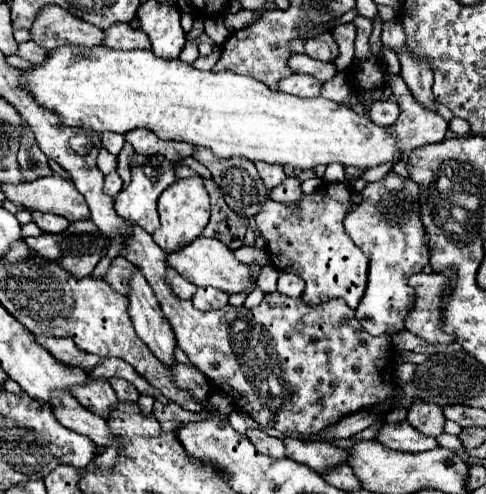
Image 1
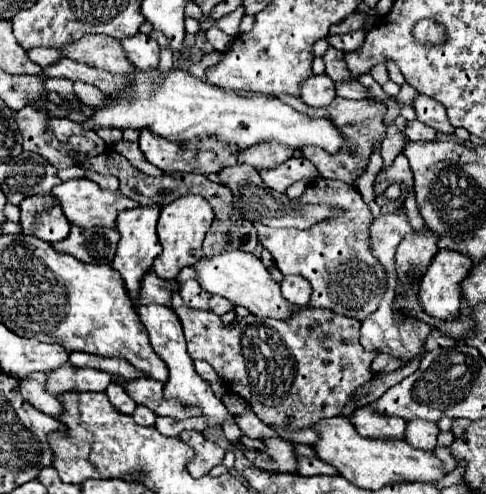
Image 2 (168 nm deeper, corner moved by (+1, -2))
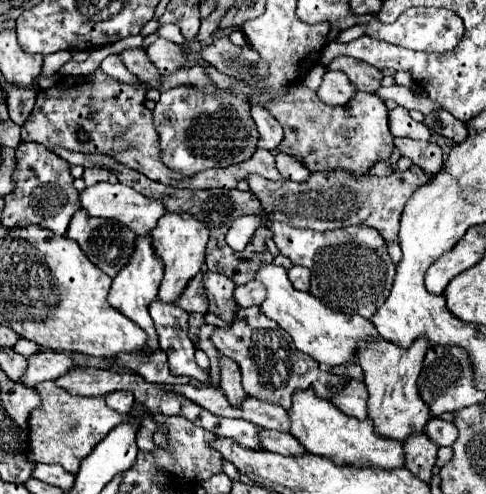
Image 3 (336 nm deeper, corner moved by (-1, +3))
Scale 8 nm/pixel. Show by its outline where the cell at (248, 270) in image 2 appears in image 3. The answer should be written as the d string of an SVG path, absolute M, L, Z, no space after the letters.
M264 263L262 267L258 267L254 273L254 281L262 281L266 289L266 299L260 305L262 313L274 319L282 329L286 329L292 335L296 349L308 353L318 363L344 365L356 355L358 339L366 339L372 337L372 333L378 333L368 319L360 315L332 311L326 305L322 305L314 295L294 289L288 281L286 271L274 263Z

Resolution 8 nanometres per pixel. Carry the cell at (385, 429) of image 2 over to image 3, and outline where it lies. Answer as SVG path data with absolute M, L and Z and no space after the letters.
M352 379L334 399L332 403L346 415L356 417L360 421L368 419L368 391L362 381Z

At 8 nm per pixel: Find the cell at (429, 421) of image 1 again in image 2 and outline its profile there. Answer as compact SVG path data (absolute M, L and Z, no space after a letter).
M408 422L406 424L404 440L418 450L434 452L436 436L438 436L438 426L434 422Z

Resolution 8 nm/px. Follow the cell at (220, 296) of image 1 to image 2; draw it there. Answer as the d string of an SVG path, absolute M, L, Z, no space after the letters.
M212 296L210 298L210 306L212 306L212 312L218 314L218 316L234 310L234 304L228 298L222 298L222 296Z

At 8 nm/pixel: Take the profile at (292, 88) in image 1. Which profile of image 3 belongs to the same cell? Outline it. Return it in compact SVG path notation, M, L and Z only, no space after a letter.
M326 71L322 85L318 87L318 97L322 103L326 105L344 105L354 93L356 89L352 87L352 83L348 81L348 77L340 71Z

